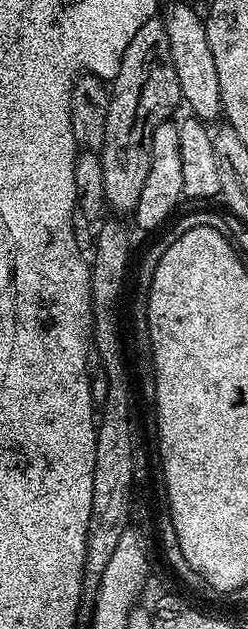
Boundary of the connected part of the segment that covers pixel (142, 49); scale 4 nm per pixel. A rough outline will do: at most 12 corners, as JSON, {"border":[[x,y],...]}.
{"border":[[165,22],[135,31],[99,148],[110,210],[136,210],[180,98]]}

